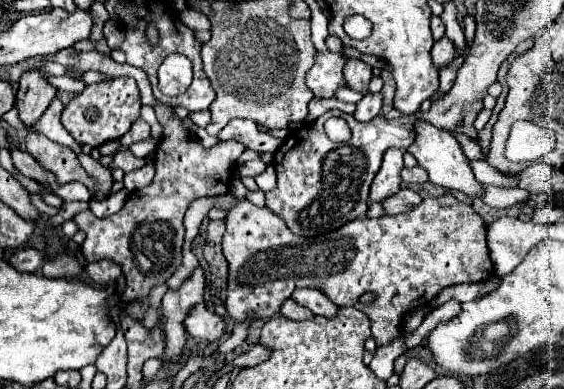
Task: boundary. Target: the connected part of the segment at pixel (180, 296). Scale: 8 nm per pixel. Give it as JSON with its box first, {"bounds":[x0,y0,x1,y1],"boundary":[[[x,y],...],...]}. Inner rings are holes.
{"bounds":[162,267,204,361],"boundary":[[[198,267],[194,275],[178,289],[168,291],[162,297],[162,319],[164,319],[164,333],[166,333],[166,353],[164,361],[178,361],[184,345],[186,345],[186,331],[184,331],[184,317],[188,309],[204,301],[204,273]]]}

